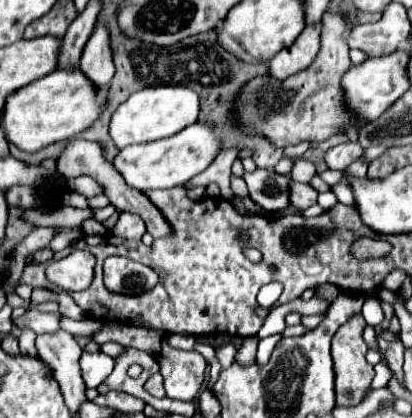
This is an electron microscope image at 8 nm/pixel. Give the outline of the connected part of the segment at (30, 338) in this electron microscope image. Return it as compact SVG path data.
M32 333L32 335L22 335L22 337L20 337L20 353L22 353L22 355L28 355L28 357L34 357L34 359L40 359L38 353L36 353L35 339L35 333Z

